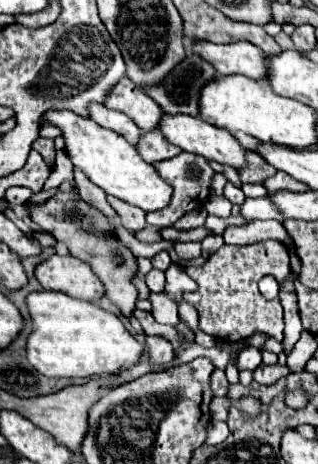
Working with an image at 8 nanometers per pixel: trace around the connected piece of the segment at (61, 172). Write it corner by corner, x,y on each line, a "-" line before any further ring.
56,137
56,139
54,139
54,143
56,143
56,169
52,171
50,181
46,181
44,191
50,191
50,189
58,187
62,181
68,181
68,183
72,183
74,185
74,192
78,193
78,189
74,181
74,165
70,163
68,155
64,153
62,137

